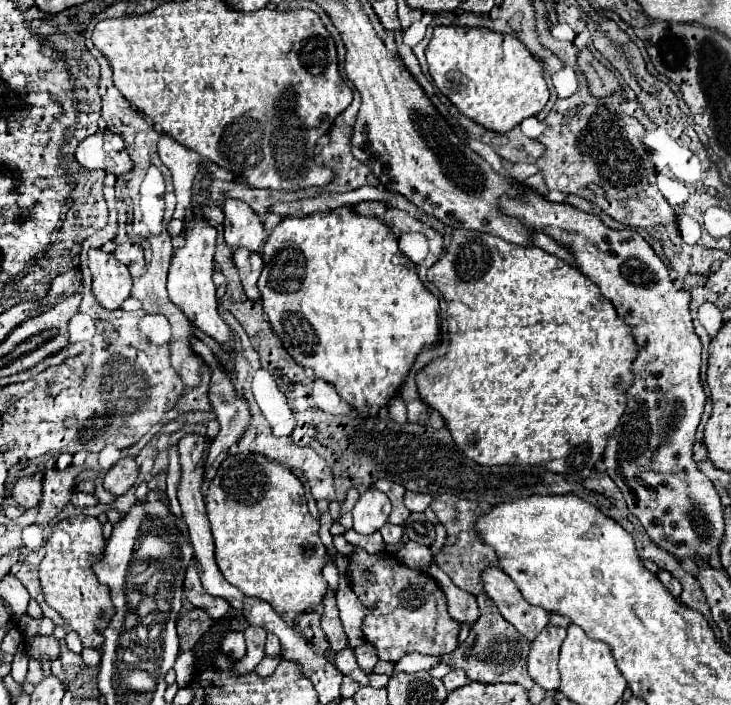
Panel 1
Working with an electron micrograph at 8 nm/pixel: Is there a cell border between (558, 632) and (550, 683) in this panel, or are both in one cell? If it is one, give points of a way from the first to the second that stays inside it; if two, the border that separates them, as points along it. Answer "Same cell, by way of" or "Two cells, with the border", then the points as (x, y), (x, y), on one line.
Same cell, by way of (545, 677)

